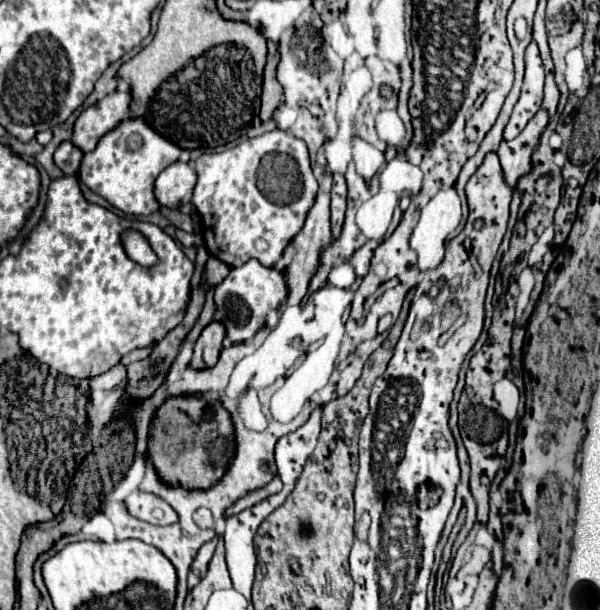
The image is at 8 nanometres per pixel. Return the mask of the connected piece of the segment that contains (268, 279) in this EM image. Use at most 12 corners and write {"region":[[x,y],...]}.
{"region":[[249,260],[215,286],[215,320],[253,338],[287,300],[275,268]]}

